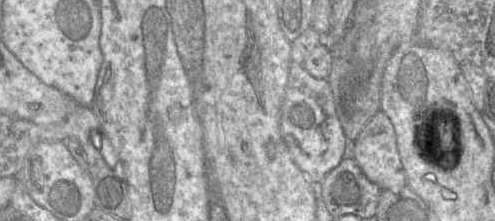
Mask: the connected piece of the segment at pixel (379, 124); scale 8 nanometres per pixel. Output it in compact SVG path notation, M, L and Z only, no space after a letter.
M378 111L363 127L354 141L355 161L364 175L382 191L398 191L407 185L407 178L397 149L394 127L388 116Z

